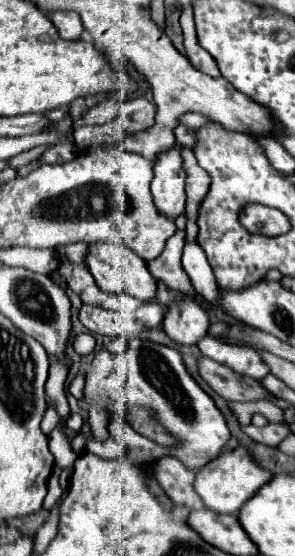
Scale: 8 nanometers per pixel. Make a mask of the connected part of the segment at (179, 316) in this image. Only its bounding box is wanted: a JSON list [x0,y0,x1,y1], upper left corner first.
[162,301,208,345]

